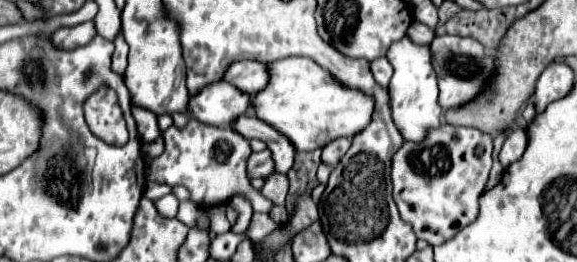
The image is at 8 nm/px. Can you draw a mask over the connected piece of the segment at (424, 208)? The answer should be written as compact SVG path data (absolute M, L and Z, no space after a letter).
M441 124L421 144L403 142L393 156L393 198L405 222L411 222L419 240L439 246L451 240L479 212L479 196L491 170L493 140L475 128Z

